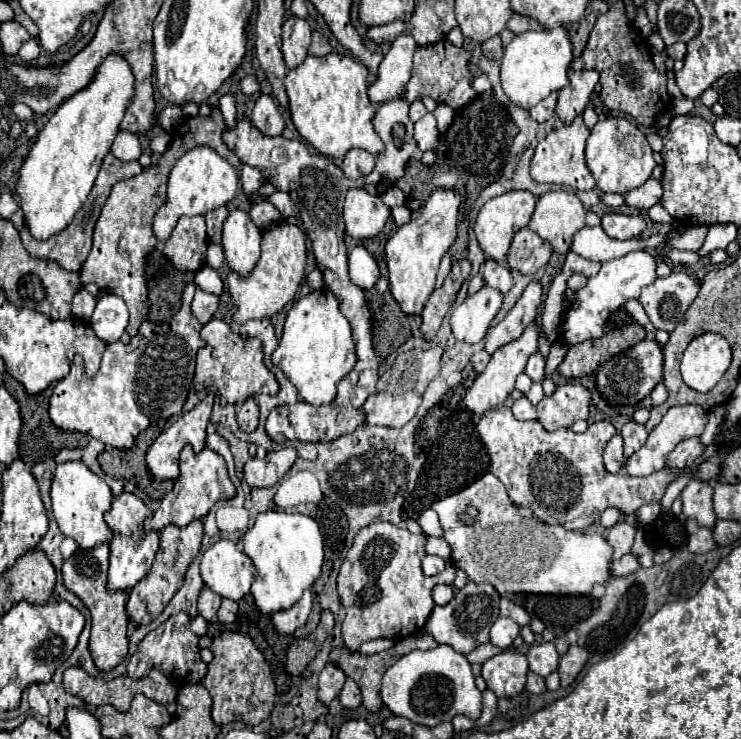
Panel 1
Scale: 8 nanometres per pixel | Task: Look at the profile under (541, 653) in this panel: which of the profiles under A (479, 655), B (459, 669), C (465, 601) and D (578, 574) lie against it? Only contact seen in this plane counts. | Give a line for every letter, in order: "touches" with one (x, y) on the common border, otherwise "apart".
A: apart
B: apart
C: apart
D: apart

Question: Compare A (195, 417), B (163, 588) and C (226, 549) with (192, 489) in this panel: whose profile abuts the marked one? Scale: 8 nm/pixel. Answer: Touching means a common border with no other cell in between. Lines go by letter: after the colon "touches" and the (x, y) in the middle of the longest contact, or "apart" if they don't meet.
A: touches (179, 455)
B: touches (179, 526)
C: apart

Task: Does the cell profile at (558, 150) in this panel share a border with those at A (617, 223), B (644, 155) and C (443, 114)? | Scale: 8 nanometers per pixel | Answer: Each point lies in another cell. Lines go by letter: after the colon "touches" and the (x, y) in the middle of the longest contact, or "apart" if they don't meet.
A: apart
B: touches (585, 161)
C: apart

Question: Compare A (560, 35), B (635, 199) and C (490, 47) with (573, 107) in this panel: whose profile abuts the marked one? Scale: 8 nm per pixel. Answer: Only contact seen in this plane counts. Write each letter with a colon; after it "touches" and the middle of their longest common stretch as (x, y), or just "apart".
A: touches (568, 79)
B: apart
C: apart

